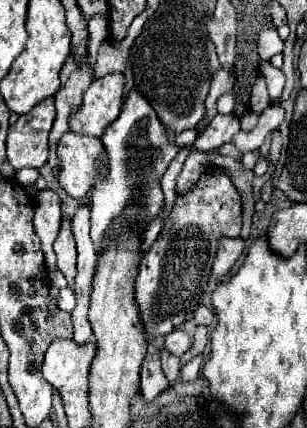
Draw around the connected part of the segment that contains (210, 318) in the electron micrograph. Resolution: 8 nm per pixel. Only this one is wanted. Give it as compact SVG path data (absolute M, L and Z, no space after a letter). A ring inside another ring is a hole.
M200 305L200 307L196 309L196 313L194 313L194 319L196 319L198 325L206 325L206 327L210 327L210 325L214 323L214 313L212 313L210 307Z

